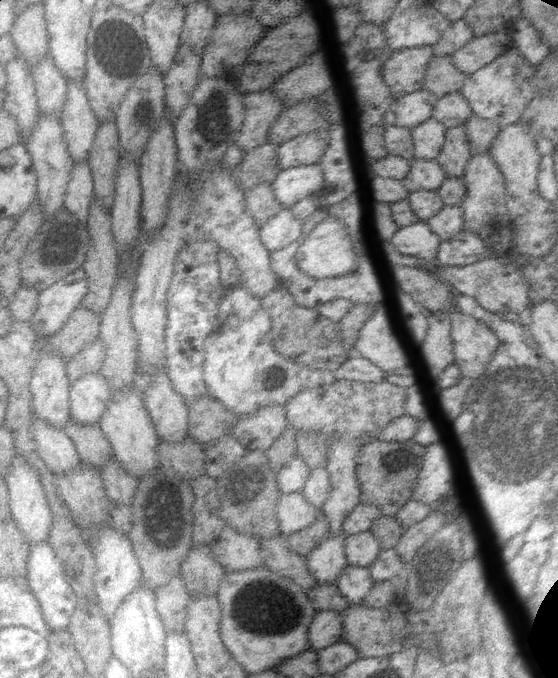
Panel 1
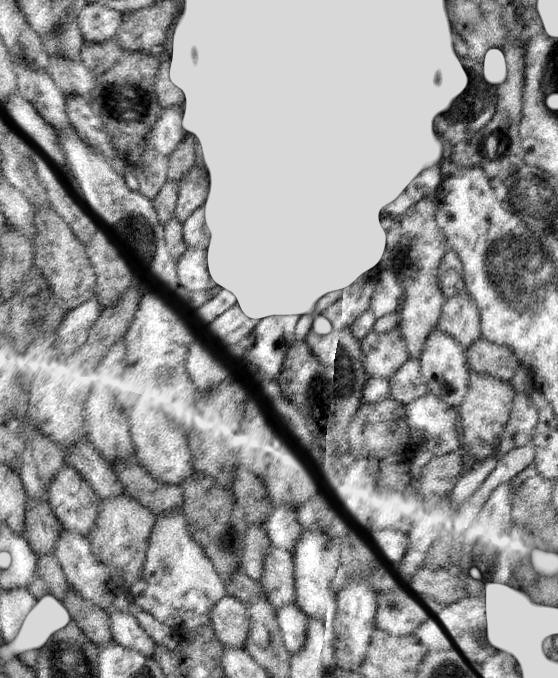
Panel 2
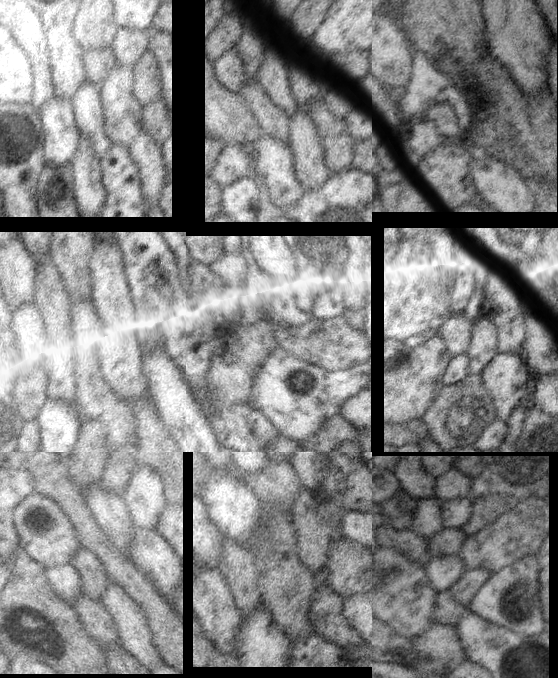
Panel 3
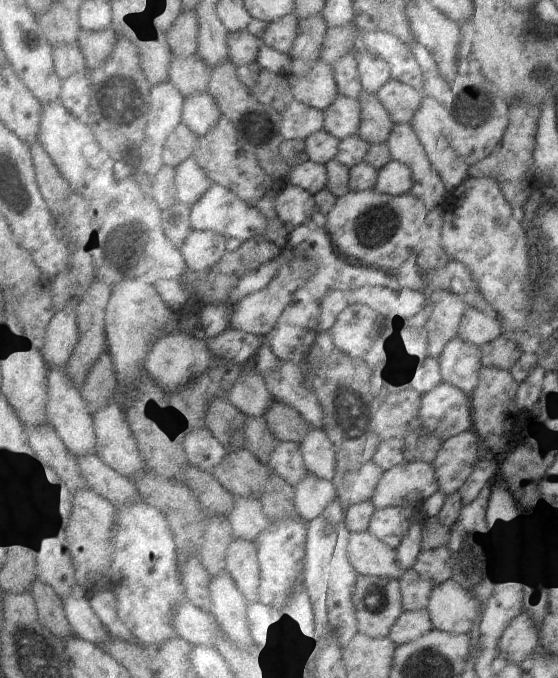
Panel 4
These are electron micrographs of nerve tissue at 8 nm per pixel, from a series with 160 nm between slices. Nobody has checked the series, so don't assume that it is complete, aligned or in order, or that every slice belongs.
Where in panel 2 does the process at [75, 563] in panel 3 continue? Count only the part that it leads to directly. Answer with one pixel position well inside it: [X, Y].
[42, 526]

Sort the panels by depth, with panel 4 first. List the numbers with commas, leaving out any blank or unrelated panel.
4, 2, 1, 3

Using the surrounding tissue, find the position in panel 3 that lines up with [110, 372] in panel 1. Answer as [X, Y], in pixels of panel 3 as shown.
[146, 439]

